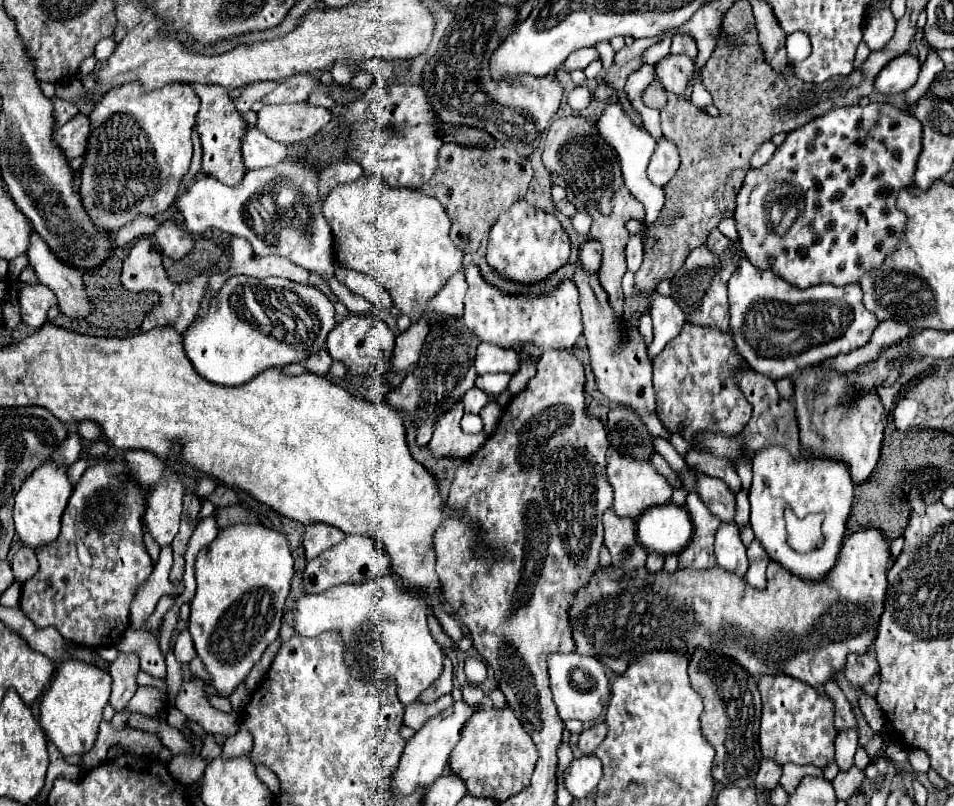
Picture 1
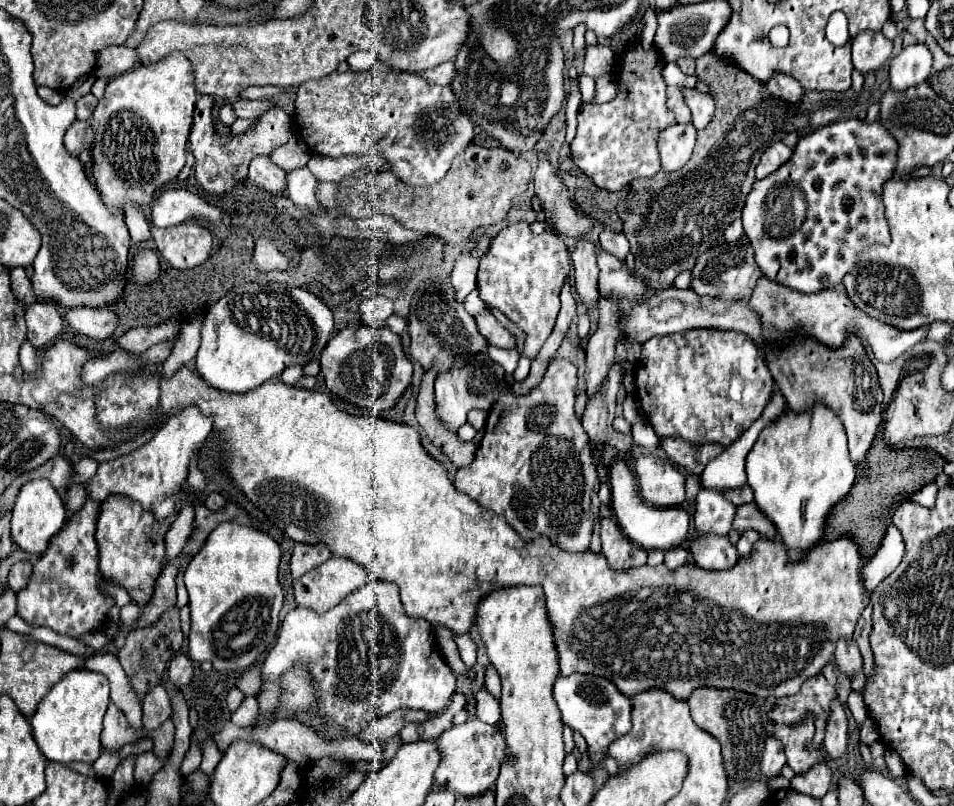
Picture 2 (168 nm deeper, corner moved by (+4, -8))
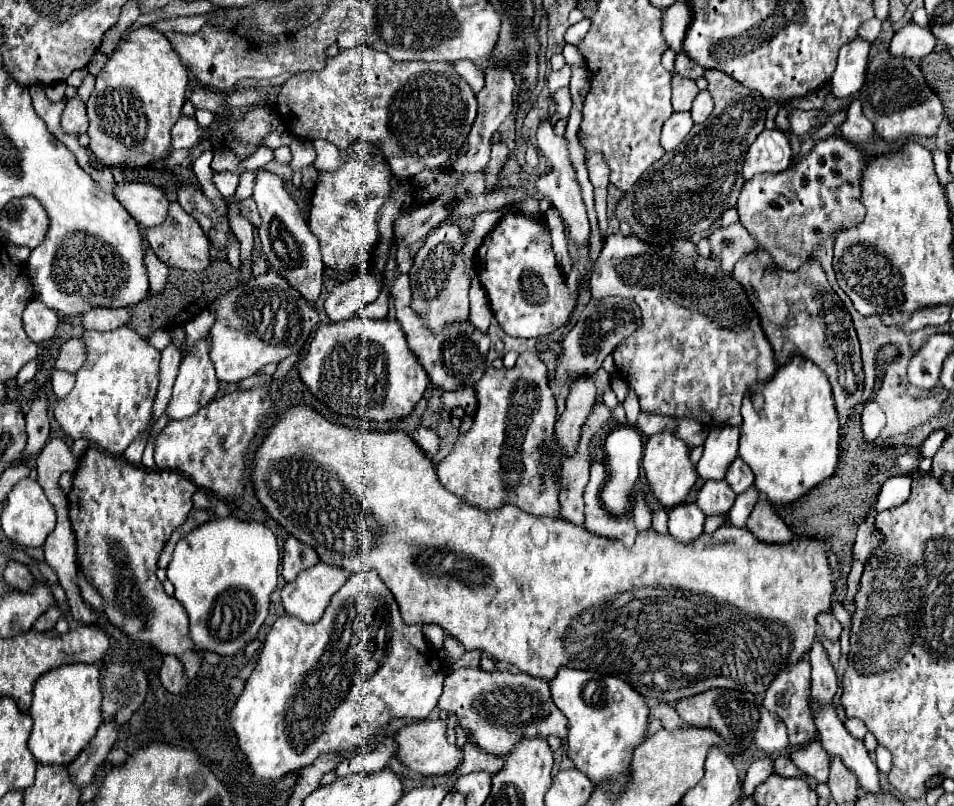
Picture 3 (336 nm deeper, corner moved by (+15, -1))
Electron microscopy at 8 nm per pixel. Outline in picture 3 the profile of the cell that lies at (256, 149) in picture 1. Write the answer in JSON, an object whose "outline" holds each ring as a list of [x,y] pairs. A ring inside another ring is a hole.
{"outline":[[[258,169],[256,171],[256,183],[252,199],[258,205],[262,223],[258,227],[258,235],[262,241],[262,251],[268,257],[270,265],[274,269],[282,269],[282,277],[300,291],[302,297],[306,297],[310,303],[314,303],[322,289],[322,257],[318,249],[318,239],[310,233],[306,221],[302,219],[294,199],[288,195],[284,187],[284,179],[272,171]]]}

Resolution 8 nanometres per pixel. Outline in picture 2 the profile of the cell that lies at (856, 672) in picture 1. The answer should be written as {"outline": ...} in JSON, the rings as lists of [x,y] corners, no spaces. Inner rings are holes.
{"outline":[[[839,640],[837,642],[835,664],[847,676],[853,676],[863,666],[863,658],[859,654],[859,648],[857,648],[855,640]]]}

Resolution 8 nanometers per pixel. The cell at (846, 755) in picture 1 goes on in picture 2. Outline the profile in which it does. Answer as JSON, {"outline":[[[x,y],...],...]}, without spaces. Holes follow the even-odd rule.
{"outline":[[[839,698],[831,702],[831,716],[827,720],[823,748],[831,758],[839,758],[847,752],[847,714]]]}

